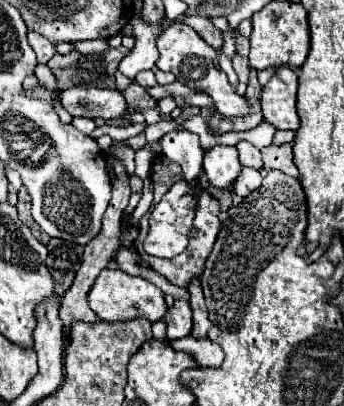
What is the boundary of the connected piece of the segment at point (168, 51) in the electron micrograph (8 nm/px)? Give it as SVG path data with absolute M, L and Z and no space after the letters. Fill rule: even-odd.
M182 21L172 23L170 27L166 27L162 31L156 47L160 51L160 59L158 59L156 67L162 71L172 71L180 83L208 93L218 103L216 109L224 117L244 117L244 113L248 113L248 101L244 101L244 97L238 95L230 87L226 73L218 65L218 51L214 47L210 47L190 25L182 23Z

